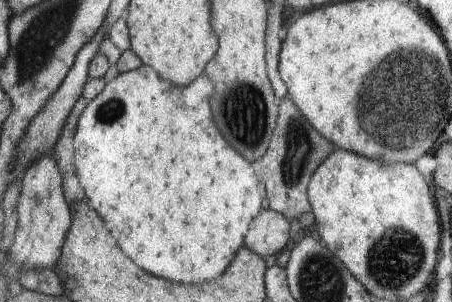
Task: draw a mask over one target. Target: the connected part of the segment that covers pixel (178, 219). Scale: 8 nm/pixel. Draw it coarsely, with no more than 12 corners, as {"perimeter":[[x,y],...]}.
{"perimeter":[[142,64],[72,135],[140,269],[219,277],[263,195],[202,75]]}

